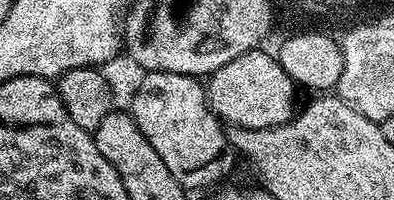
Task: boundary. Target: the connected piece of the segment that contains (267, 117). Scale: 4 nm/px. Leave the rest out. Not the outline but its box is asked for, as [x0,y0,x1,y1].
[206,52,297,129]

